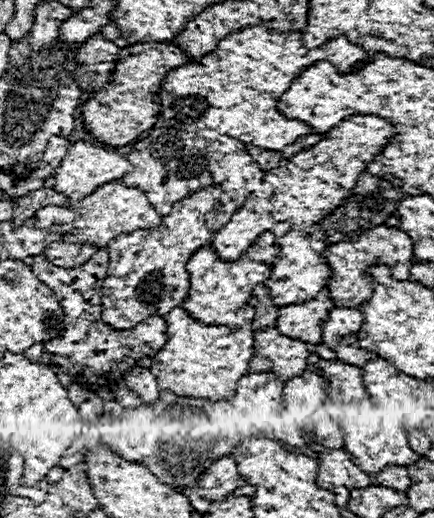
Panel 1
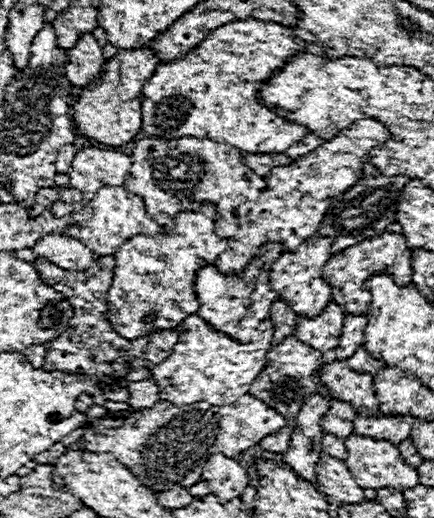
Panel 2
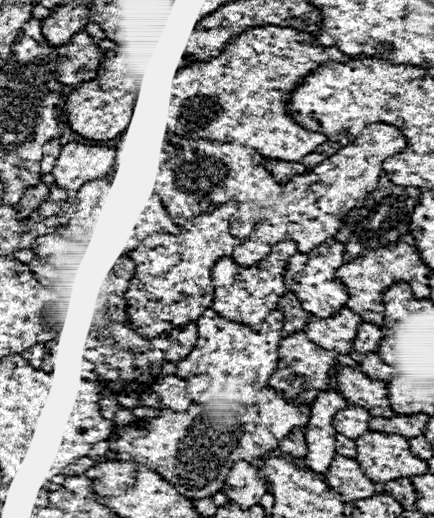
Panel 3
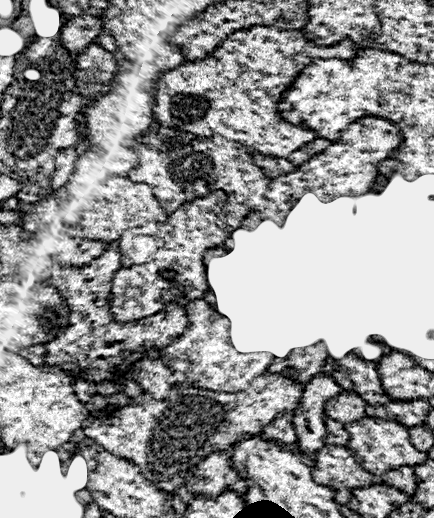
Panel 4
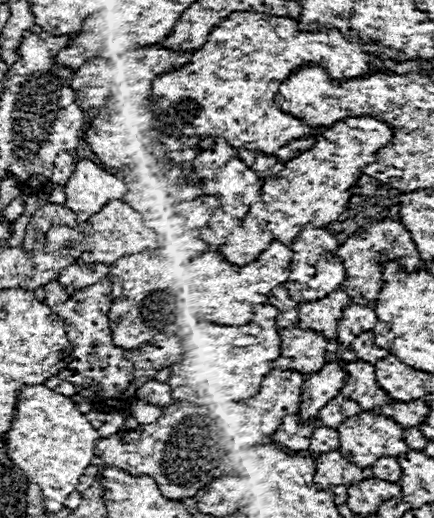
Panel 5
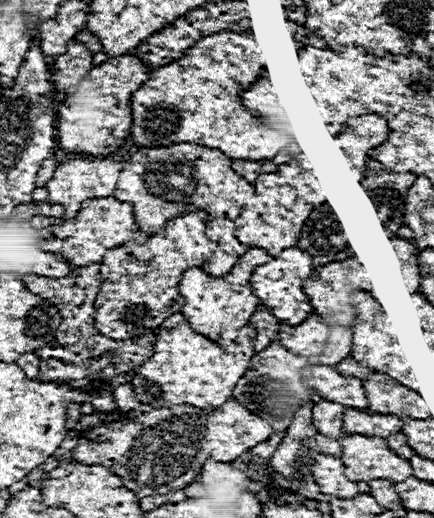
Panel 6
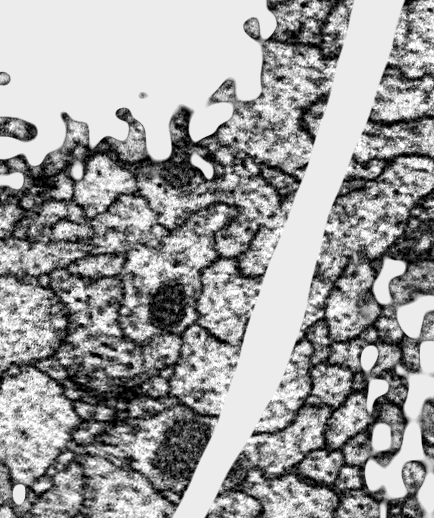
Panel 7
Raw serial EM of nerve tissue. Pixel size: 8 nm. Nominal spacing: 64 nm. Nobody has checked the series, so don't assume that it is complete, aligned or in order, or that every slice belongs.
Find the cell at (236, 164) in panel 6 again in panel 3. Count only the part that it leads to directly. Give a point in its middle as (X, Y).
(284, 172)

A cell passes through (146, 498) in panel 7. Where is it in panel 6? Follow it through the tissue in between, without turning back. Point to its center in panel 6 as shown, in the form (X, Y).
(97, 497)

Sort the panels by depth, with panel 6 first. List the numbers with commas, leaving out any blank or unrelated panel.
6, 2, 3, 4, 1, 5, 7

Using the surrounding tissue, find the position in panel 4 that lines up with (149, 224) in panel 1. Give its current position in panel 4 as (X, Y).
(159, 216)

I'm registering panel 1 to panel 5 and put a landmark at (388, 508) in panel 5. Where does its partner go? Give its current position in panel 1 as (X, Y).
(394, 514)

